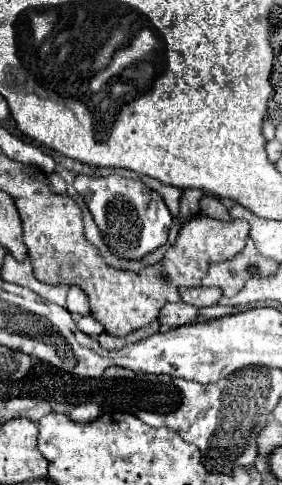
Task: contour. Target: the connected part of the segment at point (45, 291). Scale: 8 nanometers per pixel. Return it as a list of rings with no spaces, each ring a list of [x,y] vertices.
[[[32,278],[32,280],[28,280],[28,288],[38,292],[38,296],[42,296],[42,298],[46,298],[58,306],[64,306],[64,302],[66,302],[66,290],[68,290],[66,286],[54,288],[54,286],[46,286],[46,284],[38,282],[36,278]]]

